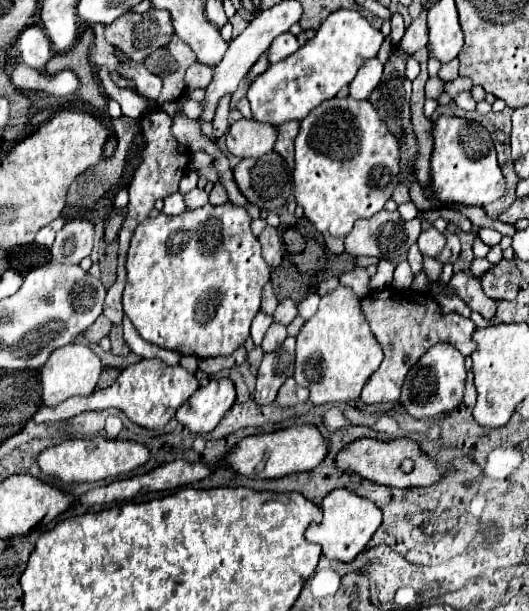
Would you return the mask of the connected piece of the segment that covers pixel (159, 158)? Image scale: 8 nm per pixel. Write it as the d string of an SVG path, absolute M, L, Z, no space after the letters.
M152 110L152 112L144 114L144 118L142 118L142 134L146 140L146 148L142 152L142 164L136 168L132 184L128 188L130 204L126 208L126 218L124 218L122 230L118 234L120 244L130 244L132 232L136 230L136 226L140 222L144 222L150 216L154 202L158 198L166 198L166 196L178 192L178 182L184 176L184 172L188 170L190 150L180 146L180 142L171 133L171 126L172 118L163 111Z

